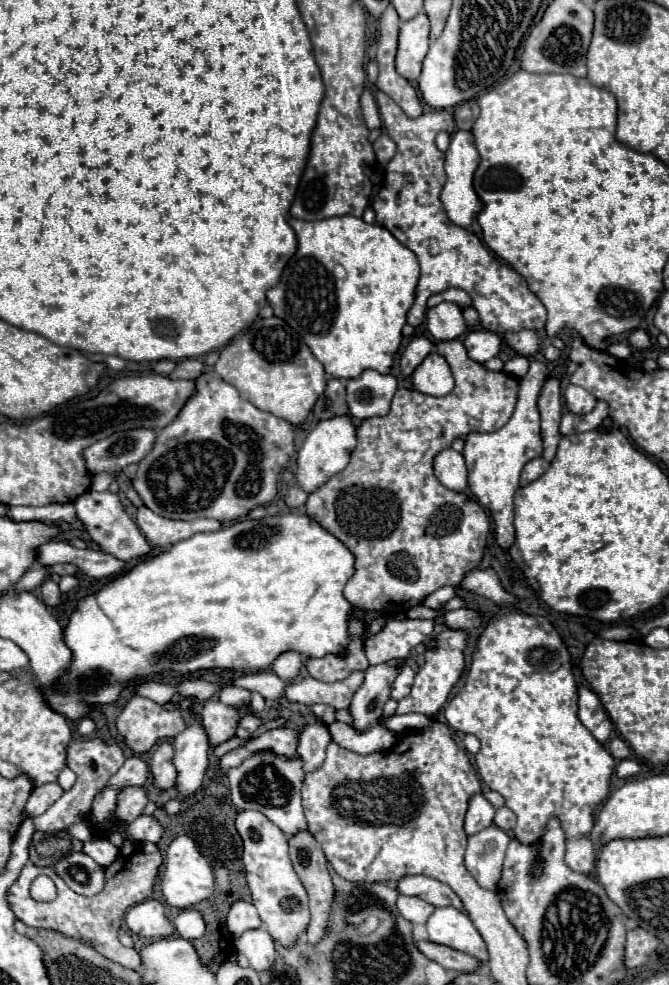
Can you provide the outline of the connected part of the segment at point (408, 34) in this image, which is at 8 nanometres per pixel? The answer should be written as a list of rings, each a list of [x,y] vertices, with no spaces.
[[[425,13],[403,21],[399,27],[395,69],[409,83],[415,83],[421,75],[421,63],[429,49],[429,19]]]

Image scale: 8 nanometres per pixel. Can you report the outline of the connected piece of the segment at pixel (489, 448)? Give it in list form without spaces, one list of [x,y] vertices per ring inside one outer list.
[[[531,361],[525,377],[519,379],[519,395],[517,405],[511,419],[493,433],[469,433],[465,437],[463,457],[469,469],[469,489],[475,499],[493,515],[497,543],[501,547],[513,545],[513,495],[519,489],[519,473],[527,461],[539,457],[543,453],[539,415],[537,415],[537,395],[551,375],[545,363]]]

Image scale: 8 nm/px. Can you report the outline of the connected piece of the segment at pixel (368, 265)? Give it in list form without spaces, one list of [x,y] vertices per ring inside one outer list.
[[[355,215],[329,217],[321,221],[289,217],[289,225],[297,233],[299,247],[289,259],[279,285],[267,291],[267,301],[273,307],[275,317],[289,323],[301,335],[331,377],[353,379],[365,369],[389,373],[393,355],[401,345],[401,329],[405,325],[407,311],[413,305],[419,281],[419,263],[413,251],[403,247],[385,227],[369,225]]]

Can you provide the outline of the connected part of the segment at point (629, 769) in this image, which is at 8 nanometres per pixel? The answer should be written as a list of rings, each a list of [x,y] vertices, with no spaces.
[[[623,759],[623,761],[619,761],[615,773],[617,773],[617,777],[625,779],[625,777],[631,777],[633,773],[639,773],[639,771],[641,771],[641,767],[635,759]]]

